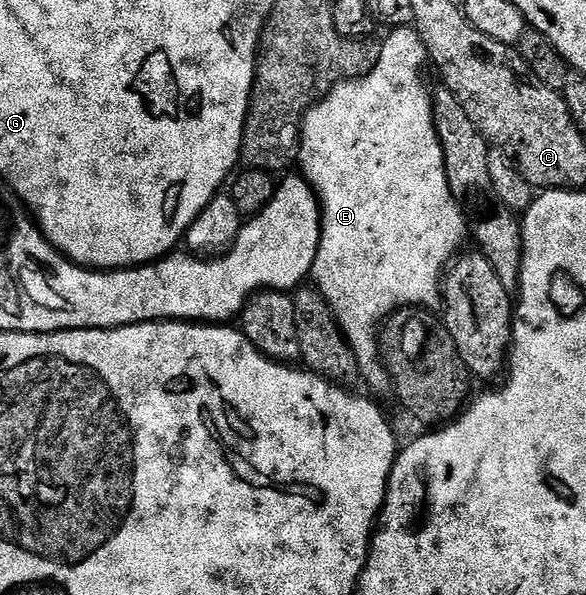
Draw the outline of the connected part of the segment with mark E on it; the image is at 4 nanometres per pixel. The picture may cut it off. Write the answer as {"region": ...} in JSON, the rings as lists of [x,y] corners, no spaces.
{"region":[[[412,26],[394,27],[388,34],[389,36],[381,43],[379,65],[375,65],[371,73],[367,73],[362,79],[344,79],[341,83],[337,83],[307,112],[301,120],[301,142],[299,144],[300,174],[311,184],[317,192],[317,198],[321,201],[321,240],[319,249],[315,253],[311,279],[321,296],[327,301],[329,308],[333,310],[333,316],[336,317],[337,324],[345,335],[345,340],[349,342],[355,353],[364,382],[366,384],[369,382],[373,387],[381,387],[384,383],[386,386],[390,382],[389,372],[385,369],[379,346],[379,332],[383,321],[388,319],[394,311],[400,311],[402,307],[436,308],[436,303],[438,306],[443,295],[443,276],[451,260],[462,250],[461,242],[464,241],[465,235],[467,239],[465,212],[462,211],[461,205],[454,201],[451,189],[447,185],[443,149],[433,120],[433,97],[430,88],[425,88],[425,79],[421,76],[421,66],[426,66],[427,63],[421,34]]]}

